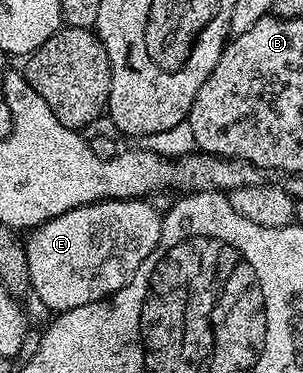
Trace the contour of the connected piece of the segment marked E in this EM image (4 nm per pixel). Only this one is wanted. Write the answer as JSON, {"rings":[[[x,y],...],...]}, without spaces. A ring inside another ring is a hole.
{"rings":[[[143,198],[106,199],[90,203],[87,207],[75,207],[73,211],[62,213],[27,236],[24,244],[28,272],[32,282],[31,294],[37,295],[48,306],[49,312],[59,313],[78,309],[78,305],[90,305],[102,301],[122,289],[134,277],[138,265],[150,257],[150,253],[160,240],[161,212],[155,211]]]}

